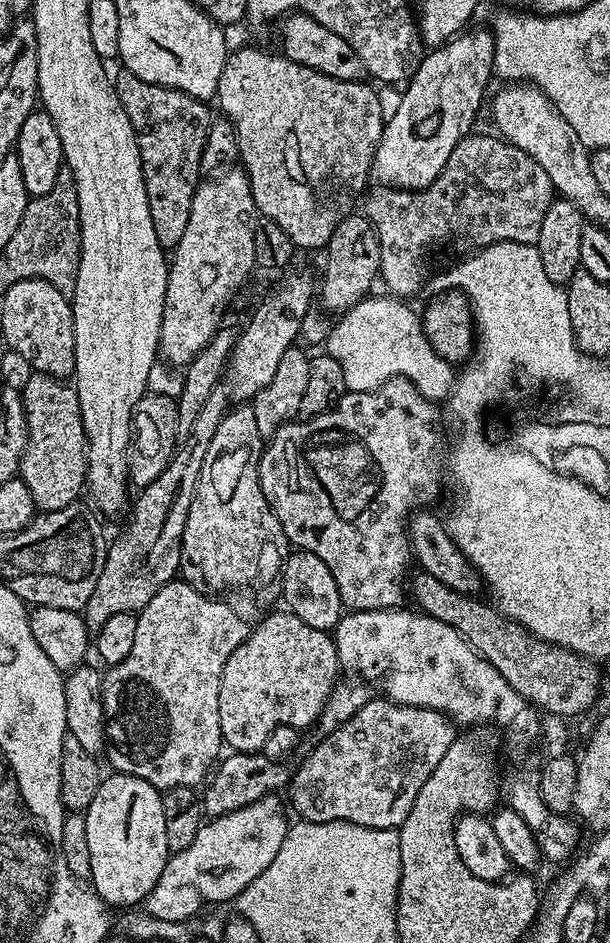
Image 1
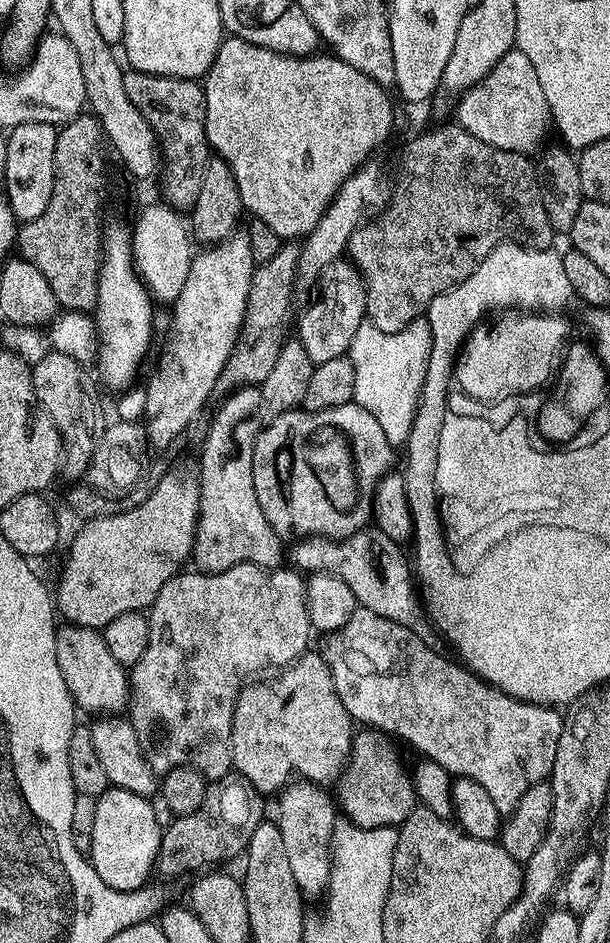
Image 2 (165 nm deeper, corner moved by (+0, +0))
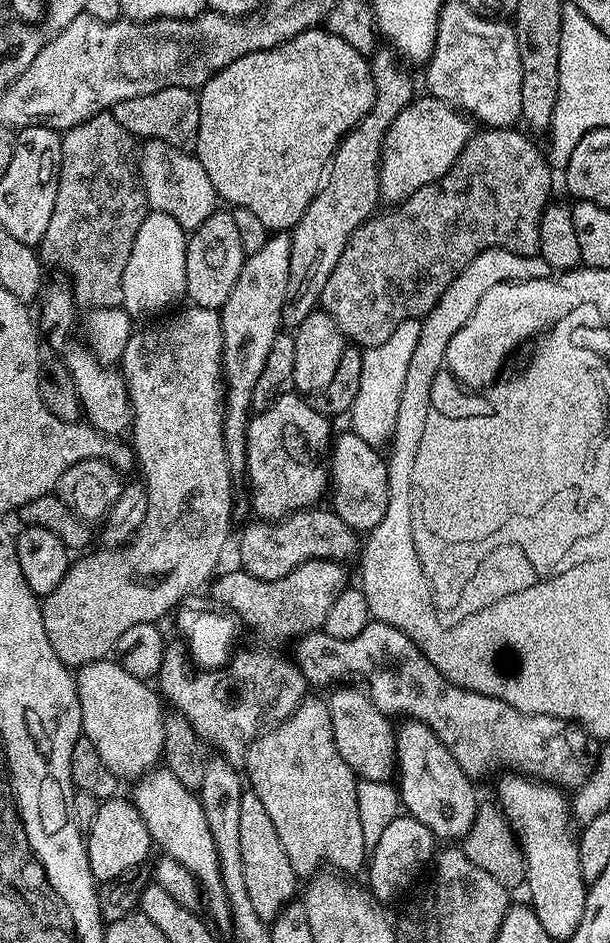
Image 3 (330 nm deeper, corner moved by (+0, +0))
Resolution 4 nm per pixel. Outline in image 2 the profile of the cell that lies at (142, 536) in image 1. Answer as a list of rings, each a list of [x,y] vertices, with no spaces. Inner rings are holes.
[[[284,242],[270,262],[257,264],[250,282],[240,339],[216,382],[217,393],[227,394],[245,386],[259,386],[263,384],[266,374],[274,370],[274,362],[278,362],[278,354],[286,339],[284,331],[288,328],[288,315],[292,312],[292,291],[298,288],[296,271],[299,257],[299,247],[295,243]]]

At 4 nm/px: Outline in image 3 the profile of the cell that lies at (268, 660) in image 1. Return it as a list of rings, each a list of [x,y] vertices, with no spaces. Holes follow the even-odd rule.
[[[305,698],[288,719],[274,727],[261,731],[248,747],[246,780],[262,798],[297,877],[311,877],[325,866],[344,874],[361,871],[366,864],[366,845],[358,814],[358,777],[338,754],[327,703]]]

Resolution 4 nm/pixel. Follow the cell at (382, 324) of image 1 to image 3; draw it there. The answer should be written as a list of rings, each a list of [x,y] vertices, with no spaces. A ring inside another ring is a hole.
[[[407,320],[398,326],[398,330],[394,330],[394,334],[390,334],[390,338],[386,338],[386,342],[363,349],[362,382],[358,382],[358,398],[354,398],[350,413],[350,428],[358,438],[362,438],[362,442],[374,449],[383,449],[383,444],[395,437],[402,386],[405,385],[414,346],[418,346],[419,333],[420,320]]]

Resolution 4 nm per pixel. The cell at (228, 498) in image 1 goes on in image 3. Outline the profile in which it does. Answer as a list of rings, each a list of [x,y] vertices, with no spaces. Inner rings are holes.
[[[269,235],[266,246],[262,246],[258,254],[245,259],[242,274],[238,274],[238,282],[234,282],[234,290],[230,290],[230,298],[226,298],[223,308],[219,309],[222,326],[220,366],[224,373],[224,441],[228,467],[236,474],[240,474],[244,467],[245,469],[249,467],[250,415],[248,416],[248,412],[253,411],[254,382],[258,382],[258,377],[262,374],[262,366],[266,366],[266,357],[270,354],[270,346],[274,344],[274,338],[282,331],[280,315],[282,306],[288,300],[291,245],[291,235]]]

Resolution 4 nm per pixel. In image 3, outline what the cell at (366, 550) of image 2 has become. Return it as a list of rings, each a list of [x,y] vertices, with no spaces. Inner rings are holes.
[[[313,506],[299,512],[289,512],[277,519],[276,524],[256,522],[240,532],[239,567],[259,580],[277,580],[290,574],[308,560],[355,561],[362,548],[361,537],[338,514],[327,507]]]

